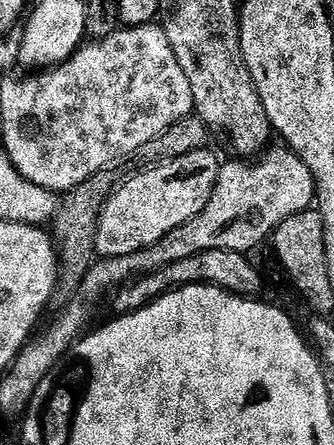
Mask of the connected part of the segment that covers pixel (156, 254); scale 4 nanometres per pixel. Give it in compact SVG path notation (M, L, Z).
M273 147L263 157L264 162L254 168L243 159L229 159L229 164L227 161L221 167L216 191L210 202L198 215L190 218L190 222L186 222L178 230L170 230L166 238L146 250L97 259L80 284L79 291L112 292L139 276L152 276L163 268L171 269L186 258L194 258L210 250L252 254L263 240L265 243L271 237L282 222L286 222L286 218L309 211L316 198L316 179L312 177L308 167L291 148L279 147Z

